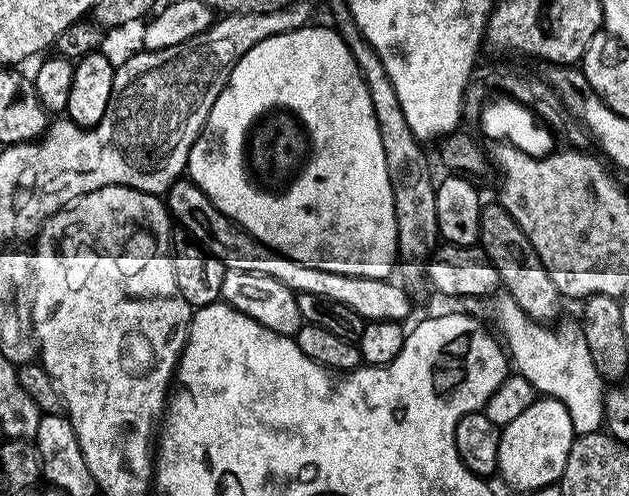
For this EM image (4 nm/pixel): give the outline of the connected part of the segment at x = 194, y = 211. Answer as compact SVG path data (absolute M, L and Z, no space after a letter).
M180 178L170 190L165 194L165 207L174 223L189 233L198 244L213 258L217 258L226 266L227 271L241 270L241 274L261 274L265 278L277 278L281 286L289 286L289 290L296 294L304 292L305 294L317 294L321 298L329 298L333 302L342 302L357 314L361 314L364 322L369 320L384 320L385 322L403 322L406 316L411 312L411 296L399 284L394 284L394 279L388 278L361 278L360 276L350 276L349 274L333 274L333 270L317 270L313 266L305 266L285 254L275 251L268 244L262 244L259 239L251 232L230 220L214 202L208 198L198 186L189 178Z

